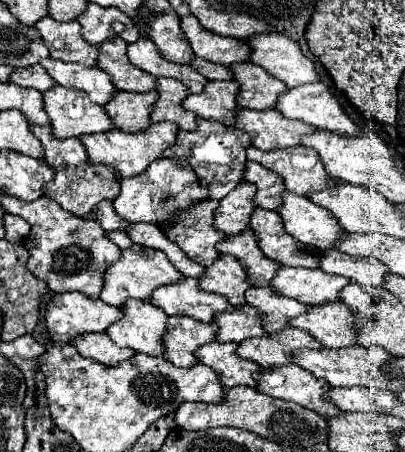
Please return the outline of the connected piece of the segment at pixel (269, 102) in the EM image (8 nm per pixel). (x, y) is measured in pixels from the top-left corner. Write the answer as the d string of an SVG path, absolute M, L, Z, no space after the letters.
M239 62L229 66L233 80L239 82L237 104L241 108L267 110L275 106L275 100L281 92L285 92L285 84L281 80L273 80L263 68L251 62Z

